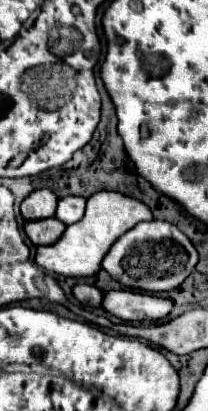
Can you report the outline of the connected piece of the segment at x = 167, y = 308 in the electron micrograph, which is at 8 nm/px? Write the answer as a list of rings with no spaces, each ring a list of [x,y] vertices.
[[[110,290],[104,294],[102,308],[126,322],[142,322],[144,318],[166,318],[174,308],[174,300],[130,290]]]

